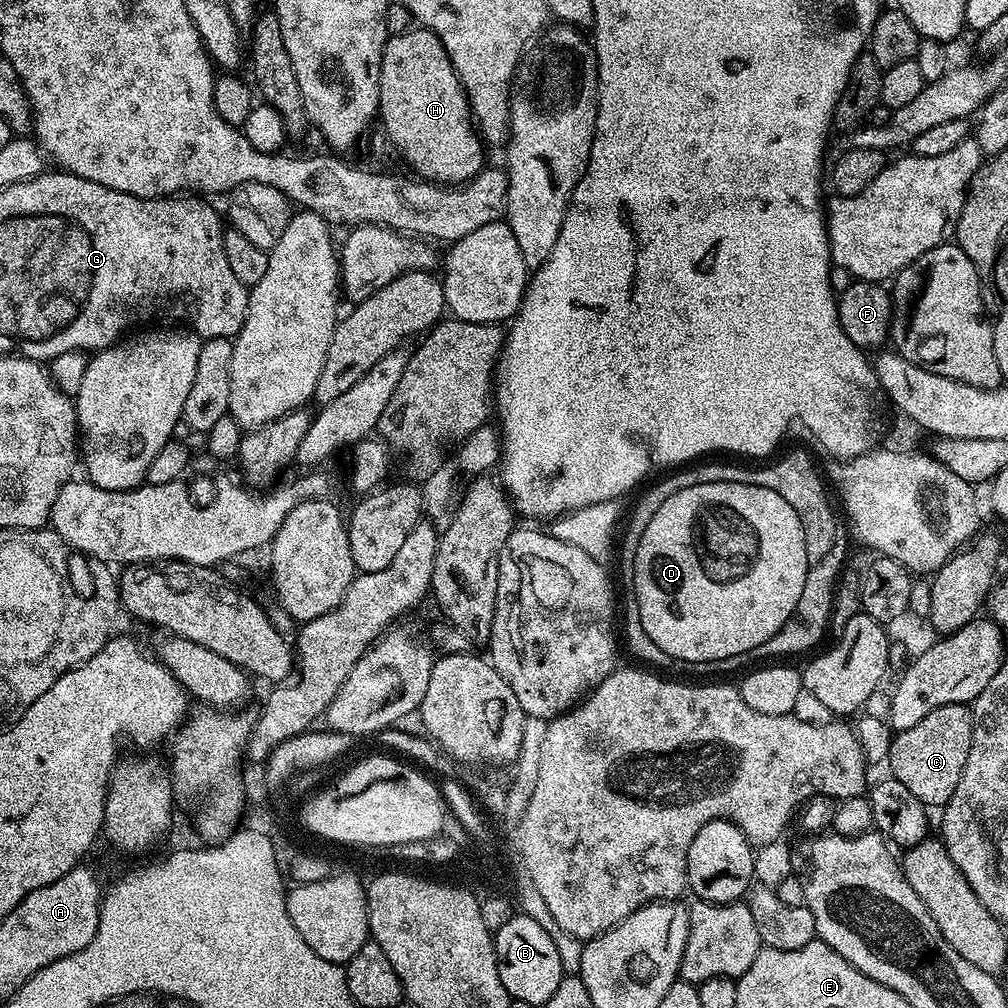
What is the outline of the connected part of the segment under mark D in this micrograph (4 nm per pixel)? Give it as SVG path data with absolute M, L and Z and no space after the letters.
M708 478L698 486L679 488L662 507L656 511L654 518L650 518L642 538L638 542L638 550L634 554L634 570L630 573L632 580L631 595L638 602L638 614L642 618L642 630L666 654L670 654L673 661L685 660L688 664L708 664L719 662L726 658L734 658L735 655L745 654L756 646L761 646L767 639L774 637L795 614L795 606L802 595L806 576L810 567L806 558L806 538L802 530L802 522L798 522L798 514L782 494L774 494L766 486L754 486L737 478Z

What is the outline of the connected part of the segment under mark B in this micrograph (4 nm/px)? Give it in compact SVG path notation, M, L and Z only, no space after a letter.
M514 914L507 924L494 932L494 943L498 978L502 978L502 986L506 986L509 997L530 1002L534 1006L544 1005L565 977L562 958L558 958L558 946L554 946L550 934L546 934L546 930L542 930L534 918Z

